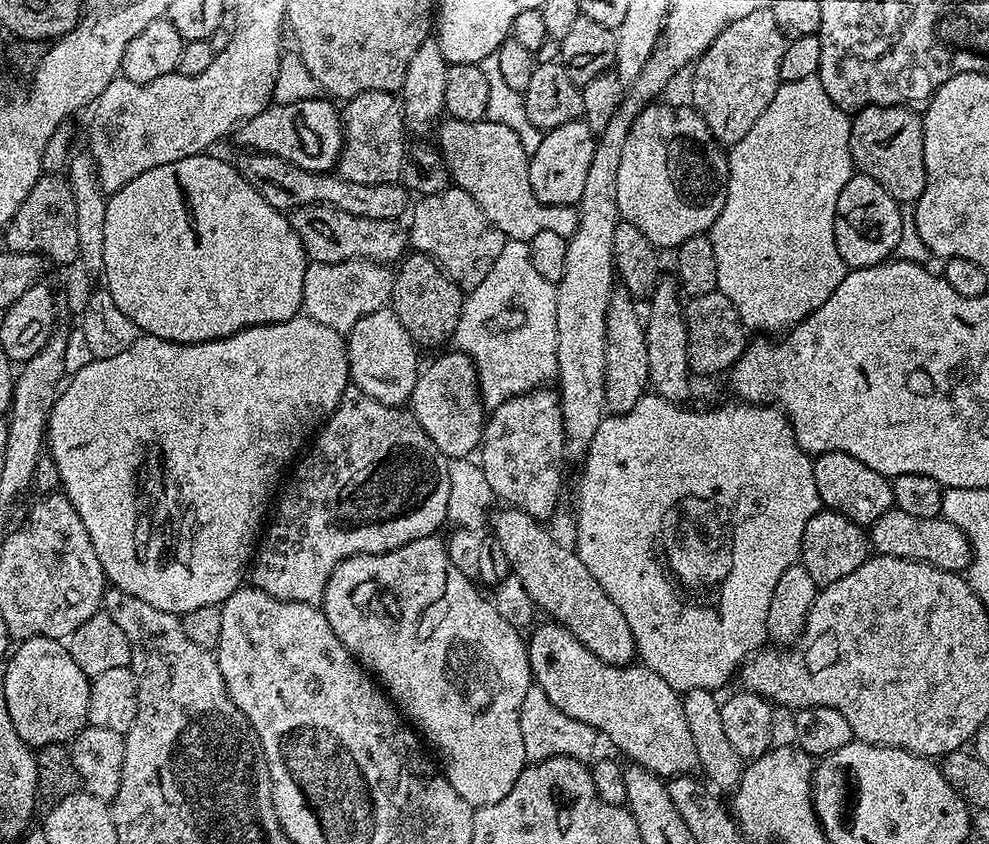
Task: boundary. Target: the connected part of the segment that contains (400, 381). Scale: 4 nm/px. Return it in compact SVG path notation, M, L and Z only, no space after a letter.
M385 306L374 310L362 318L346 333L348 349L348 374L351 383L361 388L370 398L378 398L383 404L404 406L411 401L416 385L418 363L416 364L417 344L410 338L406 326Z

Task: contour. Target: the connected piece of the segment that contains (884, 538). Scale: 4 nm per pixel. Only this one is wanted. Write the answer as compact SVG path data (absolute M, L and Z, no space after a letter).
M894 506L870 525L870 548L881 556L906 558L957 574L967 573L972 562L971 542L958 526L942 515L913 518L911 514L906 514L906 510L898 510Z

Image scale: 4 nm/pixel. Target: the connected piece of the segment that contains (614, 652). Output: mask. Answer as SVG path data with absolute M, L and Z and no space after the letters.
M501 507L501 512L493 511L490 516L491 535L502 546L512 567L511 573L518 576L535 607L545 612L545 617L561 624L590 654L602 658L607 664L628 666L637 659L636 639L630 634L630 624L614 606L614 598L598 586L594 574L582 566L582 558L568 545L559 544L545 525L526 514L520 508Z

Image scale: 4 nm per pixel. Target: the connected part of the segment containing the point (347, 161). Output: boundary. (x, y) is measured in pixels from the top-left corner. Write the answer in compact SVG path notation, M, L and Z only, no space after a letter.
M370 90L352 97L342 108L344 149L338 175L355 184L395 184L400 180L406 155L406 125L401 101L393 93Z

